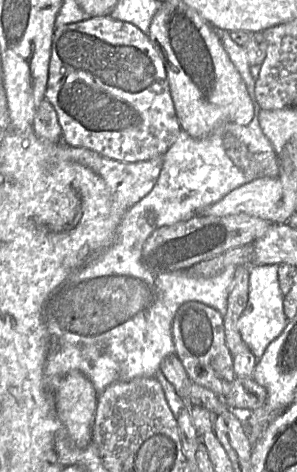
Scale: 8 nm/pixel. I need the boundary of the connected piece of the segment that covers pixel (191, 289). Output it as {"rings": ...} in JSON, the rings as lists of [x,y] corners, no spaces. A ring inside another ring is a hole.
{"rings":[[[215,29],[215,30],[230,60],[236,67],[237,71],[239,72],[242,80],[244,81],[246,85],[248,94],[254,106],[254,117],[251,120],[251,122],[246,126],[241,126],[241,125],[238,125],[232,122],[223,123],[220,126],[218,126],[208,137],[204,139],[193,138],[186,131],[181,129],[177,140],[174,142],[174,144],[168,149],[166,154],[163,156],[162,170],[160,172],[159,178],[157,182],[155,183],[153,189],[150,191],[149,194],[147,194],[144,198],[142,198],[139,202],[134,204],[129,210],[126,211],[125,215],[123,216],[121,222],[119,223],[116,229],[115,237],[111,245],[104,252],[102,252],[95,260],[93,260],[92,262],[90,262],[88,265],[84,266],[80,270],[72,273],[64,282],[62,282],[59,286],[57,286],[45,299],[42,305],[41,314],[42,314],[42,319],[49,333],[49,349],[48,349],[46,361],[44,364],[44,368],[48,368],[48,388],[53,392],[53,395],[54,395],[55,390],[57,389],[59,381],[64,376],[66,376],[68,373],[72,371],[79,371],[82,374],[84,374],[92,382],[98,395],[102,393],[108,386],[116,382],[130,381],[138,377],[154,377],[156,372],[160,369],[162,360],[166,356],[175,353],[175,346],[174,346],[174,342],[172,338],[172,330],[171,330],[172,321],[174,319],[174,316],[177,310],[184,303],[189,302],[189,301],[198,301],[198,302],[204,303],[216,309],[220,314],[223,315],[223,317],[225,316],[227,312],[228,295],[230,293],[230,289],[231,289],[234,275],[235,275],[235,269],[236,269],[235,266],[228,266],[223,271],[221,271],[219,274],[213,277],[203,278],[203,277],[197,277],[195,275],[190,274],[188,269],[180,270],[180,271],[171,271],[171,272],[153,272],[147,269],[143,265],[142,258],[141,258],[144,243],[146,242],[146,240],[148,239],[148,237],[152,234],[154,230],[160,227],[174,225],[180,221],[185,221],[198,215],[200,210],[204,209],[205,207],[209,205],[212,205],[218,202],[220,199],[222,199],[226,194],[230,193],[232,190],[240,187],[241,185],[249,183],[252,180],[263,178],[263,177],[274,178],[278,176],[278,162],[277,162],[276,153],[274,151],[272,144],[270,143],[266,135],[264,134],[259,124],[258,116],[262,108],[260,107],[256,99],[256,94],[255,94],[256,81],[251,75],[251,71],[250,71],[251,66],[247,60],[244,47],[238,45],[232,39],[229,31],[222,30],[222,29]],[[224,135],[233,135],[234,138],[236,138],[237,140],[239,140],[240,142],[246,145],[248,151],[251,153],[251,155],[254,158],[254,165],[252,168],[248,170],[241,170],[231,161],[231,159],[228,157],[226,153],[225,147],[223,146]],[[128,339],[132,339],[135,342],[136,344],[135,350],[130,351],[126,348],[125,343],[126,343],[126,340]]]}

